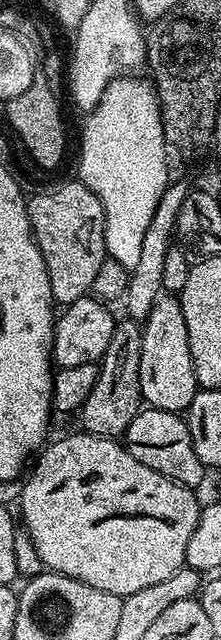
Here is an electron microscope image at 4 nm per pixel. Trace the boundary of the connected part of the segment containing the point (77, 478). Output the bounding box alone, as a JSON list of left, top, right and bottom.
[21,433,202,596]

